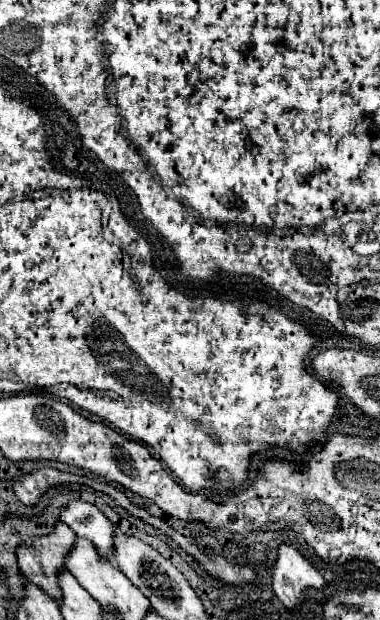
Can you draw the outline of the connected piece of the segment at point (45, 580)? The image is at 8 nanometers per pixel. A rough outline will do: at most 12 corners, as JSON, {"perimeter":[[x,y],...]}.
{"perimeter":[[57,522],[51,534],[17,550],[25,576],[57,604],[57,576],[75,532]]}

